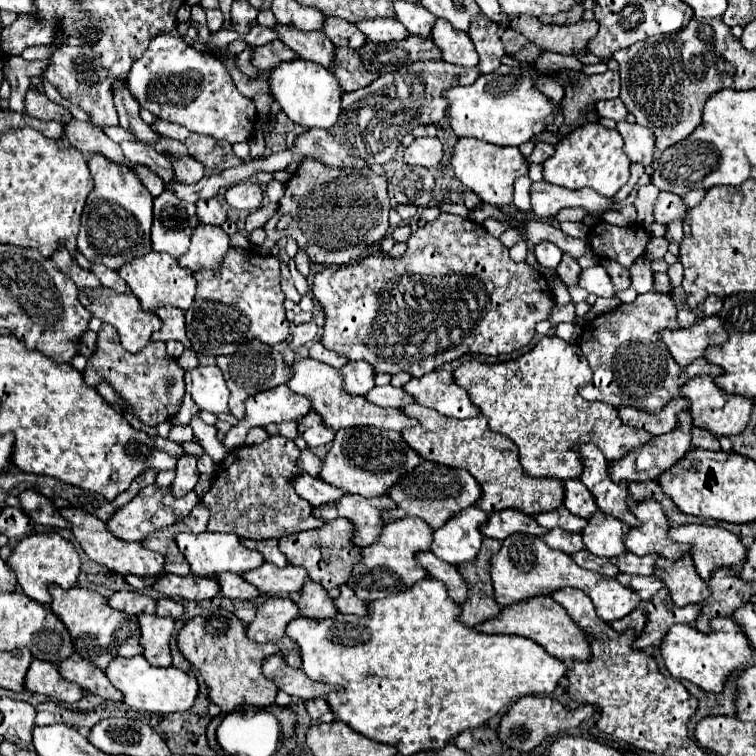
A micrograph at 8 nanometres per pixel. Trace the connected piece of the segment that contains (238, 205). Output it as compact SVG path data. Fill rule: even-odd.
M240 182L226 190L226 202L228 206L236 210L258 210L264 200L264 192L260 184L254 182Z

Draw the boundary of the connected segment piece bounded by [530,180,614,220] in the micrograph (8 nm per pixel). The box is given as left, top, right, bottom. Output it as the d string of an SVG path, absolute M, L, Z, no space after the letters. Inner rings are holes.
M544 180L540 182L532 182L530 186L530 210L540 216L540 218L548 218L552 220L562 208L574 208L574 206L582 206L588 212L596 212L596 210L604 210L610 208L614 200L604 198L600 194L596 194L594 190L564 190L560 186L552 186Z

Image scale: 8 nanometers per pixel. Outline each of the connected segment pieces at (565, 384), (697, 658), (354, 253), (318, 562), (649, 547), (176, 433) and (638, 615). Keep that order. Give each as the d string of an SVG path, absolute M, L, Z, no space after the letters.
M544 336L530 352L514 360L496 364L462 362L452 376L468 392L478 410L488 416L490 430L516 442L520 466L532 478L580 478L582 460L572 450L580 444L596 444L608 462L614 462L652 438L646 430L620 422L614 406L588 402L578 394L578 388L592 380L592 370L582 350L558 336Z
M712 618L708 632L698 632L694 626L674 624L662 638L660 654L664 668L672 678L684 678L704 692L722 692L726 678L744 668L752 656L752 646L732 618Z
M304 158L292 178L286 182L286 192L278 202L276 216L266 226L276 226L276 220L282 214L292 214L294 220L290 228L284 230L286 236L292 236L298 246L314 260L316 264L334 264L346 266L350 260L360 258L370 244L382 240L388 230L388 192L386 192L386 176L372 172L370 168L332 168L316 162L312 158Z
M336 518L336 520L330 520L330 522L322 524L316 530L306 530L306 532L298 532L298 534L286 534L284 538L278 538L278 546L280 546L280 552L286 556L288 564L304 566L310 580L322 584L324 590L328 590L328 594L332 598L338 598L338 594L340 594L338 586L348 582L350 570L360 558L358 546L354 546L350 542L352 530L354 530L352 522L348 522L346 518Z
M642 500L634 504L632 514L640 520L640 526L630 528L630 532L624 536L626 550L638 556L646 554L658 554L668 560L682 558L688 552L688 546L672 542L666 534L670 530L668 518L662 514L662 508L654 500Z
M174 424L168 438L176 440L176 442L184 442L184 440L192 440L194 434L192 434L192 428L188 424Z
M636 608L636 610L632 610L628 616L616 620L616 622L610 622L610 628L616 630L616 632L622 632L622 630L634 630L636 634L640 634L642 628L644 628L644 624L646 624L646 612Z

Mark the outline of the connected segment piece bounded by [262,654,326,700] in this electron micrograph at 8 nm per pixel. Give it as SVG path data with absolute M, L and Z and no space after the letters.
M274 654L268 656L262 662L262 672L266 678L270 678L278 690L290 694L290 696L298 696L302 700L310 700L310 698L322 698L326 694L326 686L320 682L310 680L304 670L294 670L290 668L282 656Z

